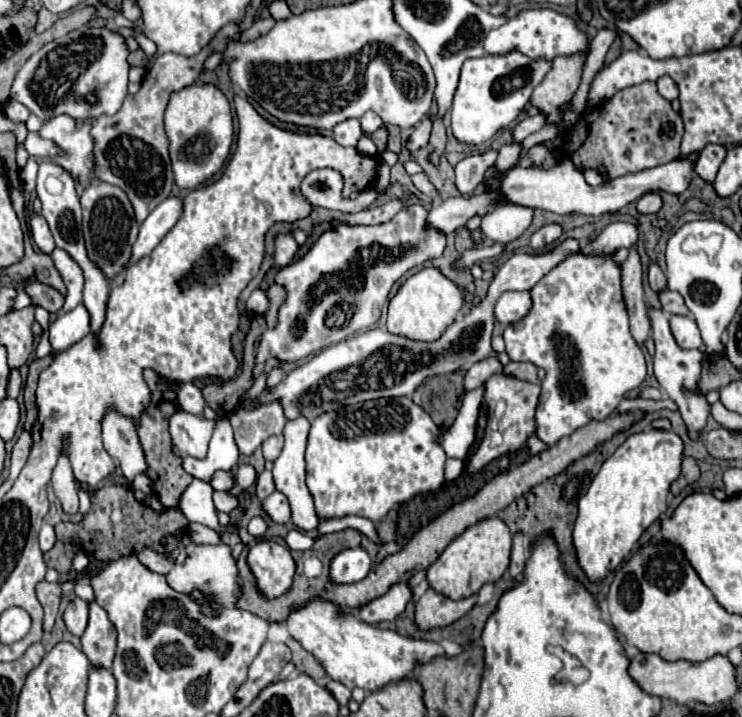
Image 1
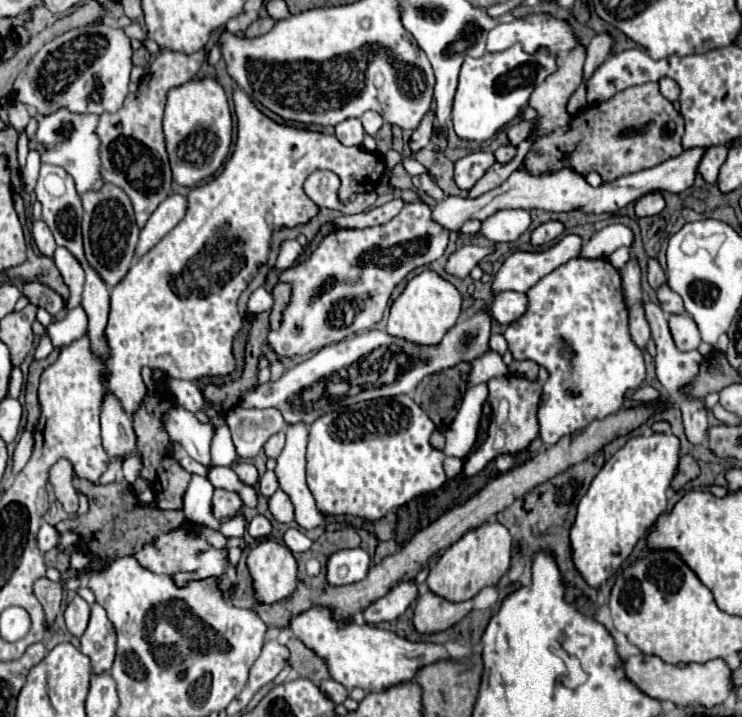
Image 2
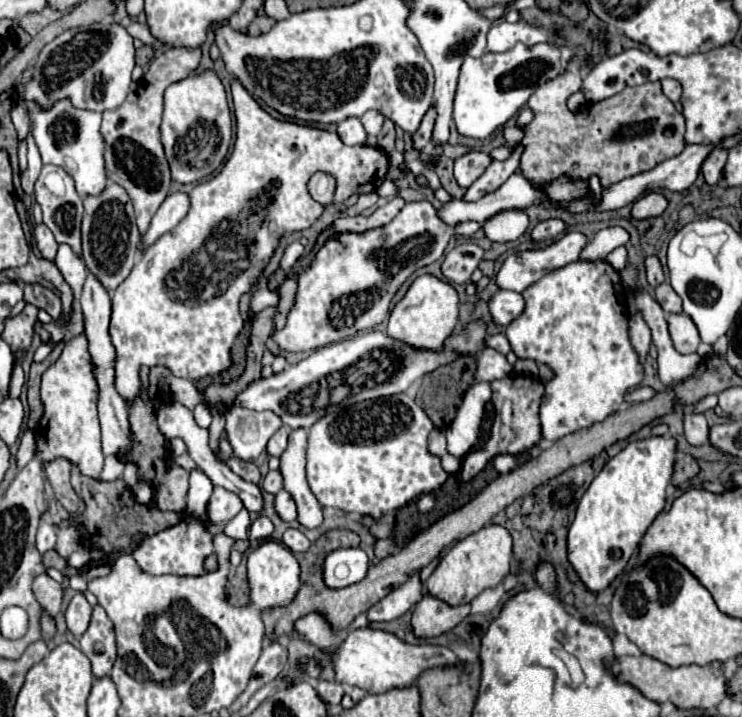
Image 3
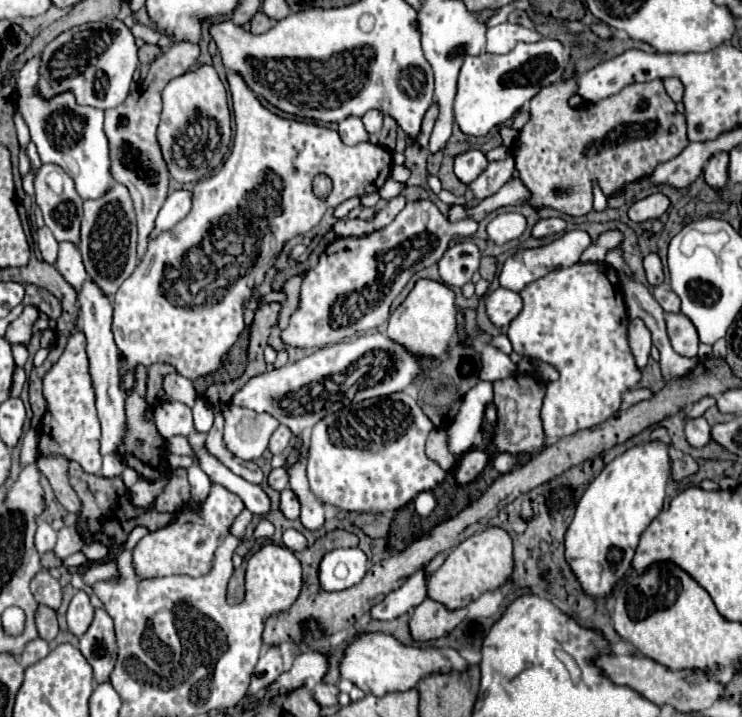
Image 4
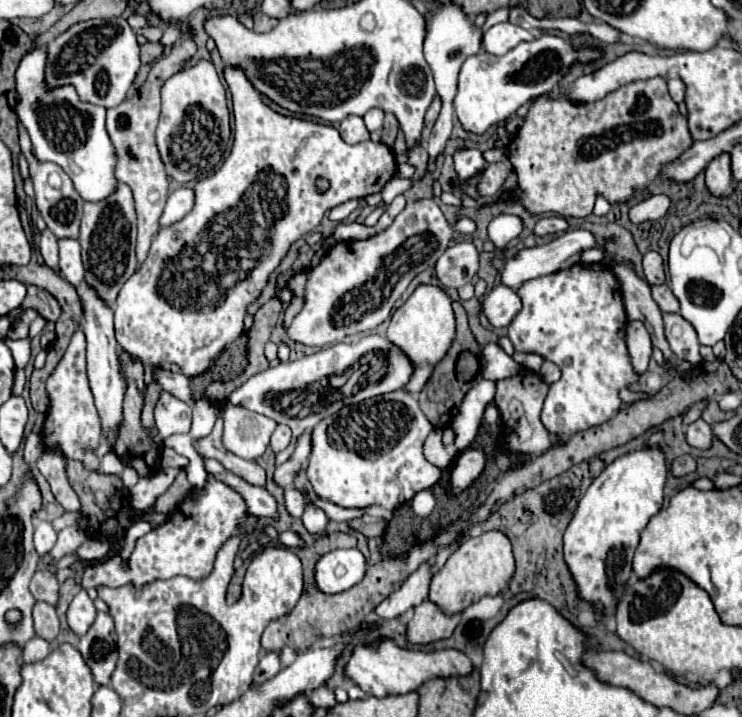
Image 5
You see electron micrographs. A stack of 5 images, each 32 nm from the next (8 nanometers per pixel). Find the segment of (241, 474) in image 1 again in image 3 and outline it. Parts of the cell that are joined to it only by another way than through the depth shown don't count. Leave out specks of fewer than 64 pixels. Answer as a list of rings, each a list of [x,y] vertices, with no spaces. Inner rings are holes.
[[[230,458],[230,460],[228,460],[228,466],[230,466],[242,480],[246,480],[246,482],[260,484],[260,480],[262,480],[258,468],[256,468],[252,462],[244,462],[244,460],[240,460],[240,458]]]

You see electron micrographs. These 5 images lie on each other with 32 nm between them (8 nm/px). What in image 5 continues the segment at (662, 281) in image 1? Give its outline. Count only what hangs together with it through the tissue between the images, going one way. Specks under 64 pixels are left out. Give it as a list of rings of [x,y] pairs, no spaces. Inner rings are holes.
[[[648,252],[644,254],[644,274],[650,286],[664,284],[664,264],[658,252]]]

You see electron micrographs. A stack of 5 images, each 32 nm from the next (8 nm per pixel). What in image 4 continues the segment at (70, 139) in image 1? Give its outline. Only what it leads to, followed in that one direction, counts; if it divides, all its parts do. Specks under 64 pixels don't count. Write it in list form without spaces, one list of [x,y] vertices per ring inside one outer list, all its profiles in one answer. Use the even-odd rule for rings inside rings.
[[[32,58],[24,64],[18,74],[18,110],[22,112],[28,128],[30,138],[34,140],[40,160],[60,166],[66,174],[72,176],[76,184],[76,192],[82,198],[100,198],[112,184],[110,176],[110,160],[108,160],[108,140],[102,130],[104,112],[90,106],[76,104],[70,92],[60,94],[52,100],[42,100],[34,94],[34,86],[38,82],[40,58]]]

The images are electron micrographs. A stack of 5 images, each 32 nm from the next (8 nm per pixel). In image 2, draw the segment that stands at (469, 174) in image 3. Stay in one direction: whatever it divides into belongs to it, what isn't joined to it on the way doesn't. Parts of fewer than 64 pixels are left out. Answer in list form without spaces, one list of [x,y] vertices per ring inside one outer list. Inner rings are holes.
[[[484,150],[484,152],[474,152],[464,158],[460,158],[454,166],[454,180],[460,190],[470,192],[472,186],[486,174],[486,170],[496,162],[494,152]]]

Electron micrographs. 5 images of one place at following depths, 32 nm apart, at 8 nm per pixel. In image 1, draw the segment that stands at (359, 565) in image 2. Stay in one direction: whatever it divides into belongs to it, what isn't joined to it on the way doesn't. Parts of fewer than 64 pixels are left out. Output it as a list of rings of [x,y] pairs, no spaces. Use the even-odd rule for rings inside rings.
[[[348,548],[334,556],[330,564],[330,576],[338,584],[352,584],[366,578],[372,568],[372,560],[362,548]]]

